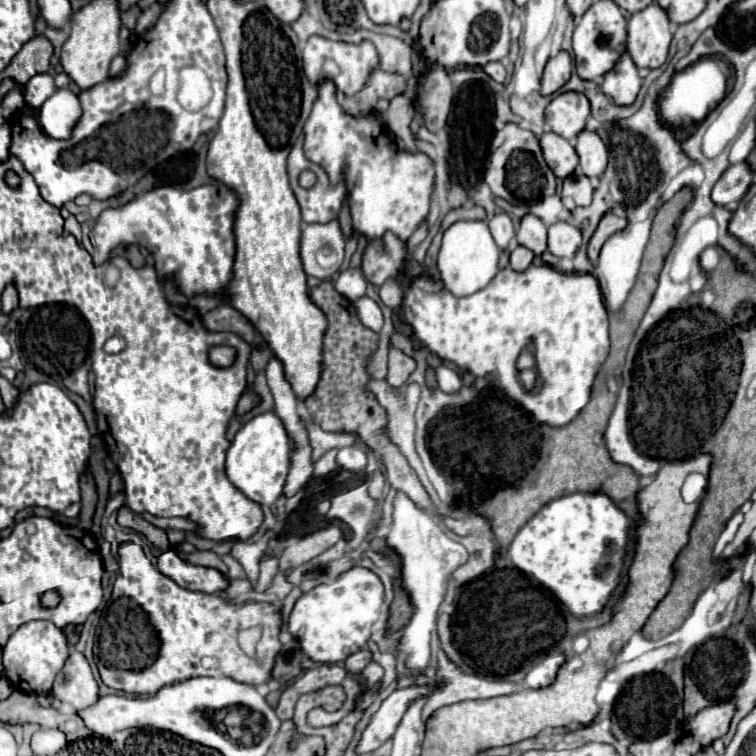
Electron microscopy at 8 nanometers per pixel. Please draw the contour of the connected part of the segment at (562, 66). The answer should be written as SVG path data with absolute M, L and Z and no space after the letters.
M560 51L556 57L548 59L546 63L540 93L552 95L570 79L570 73L572 73L572 57L566 51Z

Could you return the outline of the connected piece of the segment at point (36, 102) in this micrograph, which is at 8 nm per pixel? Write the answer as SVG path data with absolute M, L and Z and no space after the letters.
M38 73L26 83L26 93L24 99L30 107L38 109L52 93L56 91L54 87L54 77L50 73Z

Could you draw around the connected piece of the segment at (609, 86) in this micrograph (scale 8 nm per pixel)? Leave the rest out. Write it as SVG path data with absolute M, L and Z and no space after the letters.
M622 53L618 63L604 75L602 79L602 93L610 97L616 105L630 105L642 85L642 77L638 67L630 59L628 53Z

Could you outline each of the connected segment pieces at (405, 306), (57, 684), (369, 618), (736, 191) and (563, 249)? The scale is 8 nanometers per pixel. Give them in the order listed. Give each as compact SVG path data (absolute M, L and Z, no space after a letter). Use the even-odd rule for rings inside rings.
M530 265L522 273L516 273L510 267L506 267L494 277L494 281L488 287L460 299L450 295L450 291L446 291L446 287L442 287L440 281L434 281L426 275L408 279L402 289L402 317L414 329L414 335L424 343L424 347L430 353L436 353L438 357L456 363L460 369L472 371L476 377L484 377L490 371L498 371L500 387L524 409L528 409L536 421L552 427L568 425L590 401L592 383L602 363L606 361L610 349L608 315L594 275L566 275L552 269L550 265ZM528 345L532 345L538 377L542 379L542 387L536 393L524 391L516 373L516 359L520 351Z
M70 651L62 671L54 679L52 693L74 709L84 709L98 701L98 683L80 651Z
M352 567L338 579L304 593L288 617L288 631L294 639L298 639L300 649L308 659L320 663L340 663L362 649L362 645L370 639L370 629L380 617L382 599L384 587L378 575L366 567Z
M746 163L732 165L716 181L710 199L718 207L725 207L730 211L735 211L750 185L752 185L752 171L750 171L750 167Z
M558 221L548 227L548 251L556 257L574 257L580 241L580 231L566 221Z

